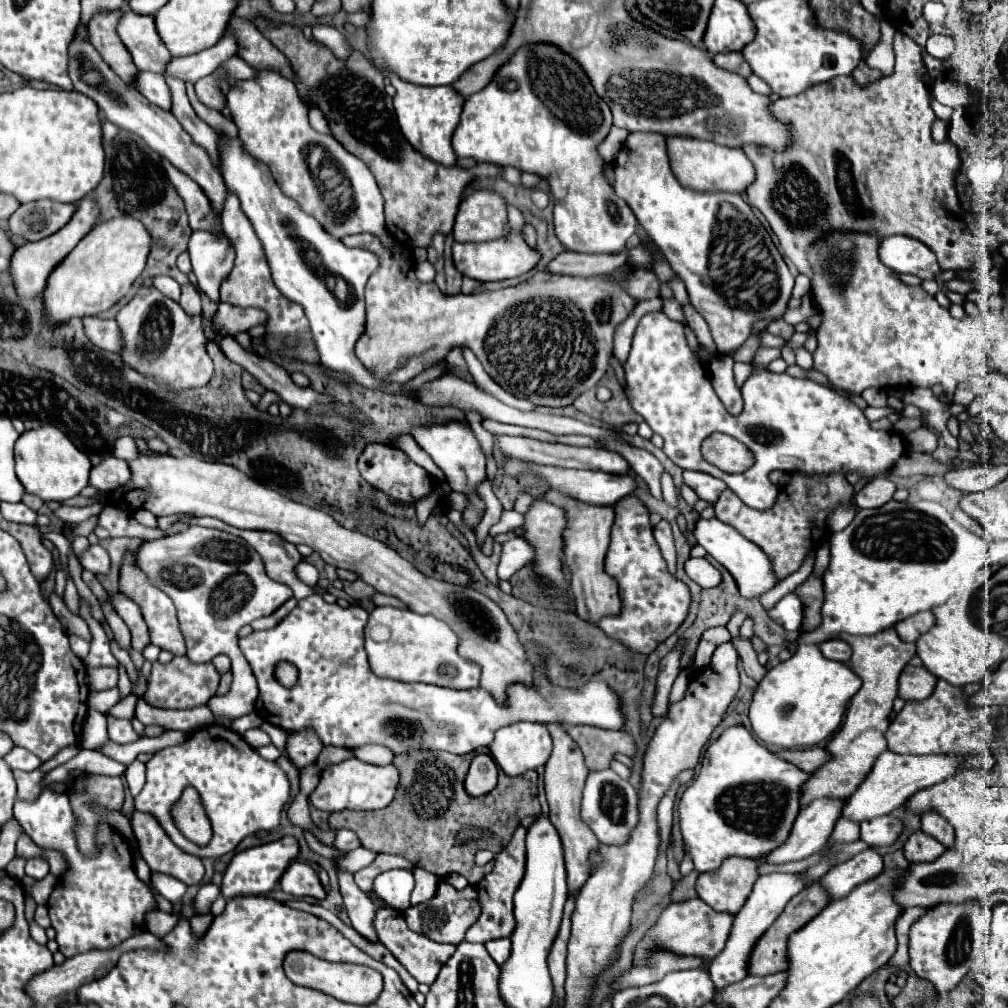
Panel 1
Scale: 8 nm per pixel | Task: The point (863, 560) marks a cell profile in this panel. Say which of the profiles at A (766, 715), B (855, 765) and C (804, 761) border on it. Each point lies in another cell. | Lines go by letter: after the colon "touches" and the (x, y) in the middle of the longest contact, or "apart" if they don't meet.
A: touches (807, 642)
B: touches (864, 635)
C: apart

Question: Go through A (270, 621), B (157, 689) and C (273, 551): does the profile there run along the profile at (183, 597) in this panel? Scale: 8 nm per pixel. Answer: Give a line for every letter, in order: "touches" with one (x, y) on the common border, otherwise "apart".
A: touches (272, 611)
B: touches (196, 661)
C: touches (254, 548)

